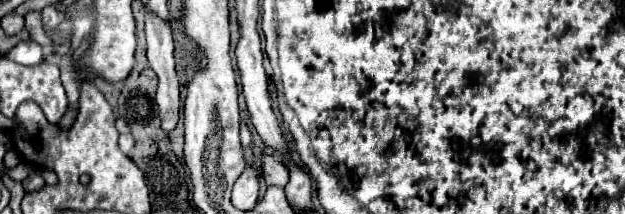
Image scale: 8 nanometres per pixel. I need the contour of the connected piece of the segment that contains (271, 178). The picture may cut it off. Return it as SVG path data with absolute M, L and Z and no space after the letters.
M266 154L266 156L262 156L260 162L262 162L262 176L268 186L284 188L288 184L288 170L284 168L284 164L280 160Z

